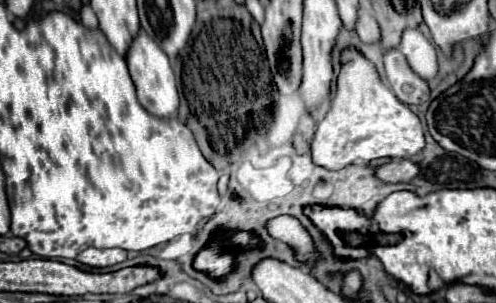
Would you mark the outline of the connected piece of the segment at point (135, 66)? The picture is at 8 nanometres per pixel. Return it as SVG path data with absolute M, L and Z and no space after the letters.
M139 30L139 34L129 44L125 60L127 60L129 74L131 74L131 80L135 84L137 98L139 98L141 106L143 108L147 106L147 112L151 112L153 116L159 116L159 118L173 116L179 108L179 94L177 94L175 76L173 76L167 54L153 42L153 38L149 38L149 34L145 34L145 30Z

